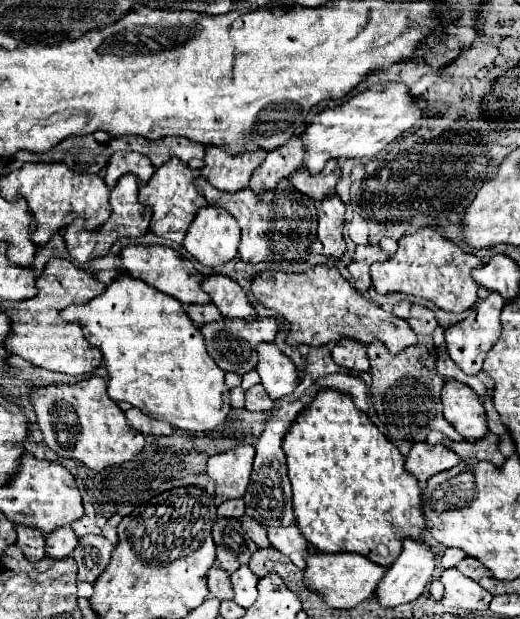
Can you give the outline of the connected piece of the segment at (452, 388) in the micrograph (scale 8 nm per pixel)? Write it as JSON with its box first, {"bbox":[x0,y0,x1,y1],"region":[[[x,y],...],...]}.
{"bbox":[441,380,487,442],"region":[[[445,380],[441,388],[443,414],[465,440],[475,442],[487,434],[485,408],[479,396],[463,382]]]}

